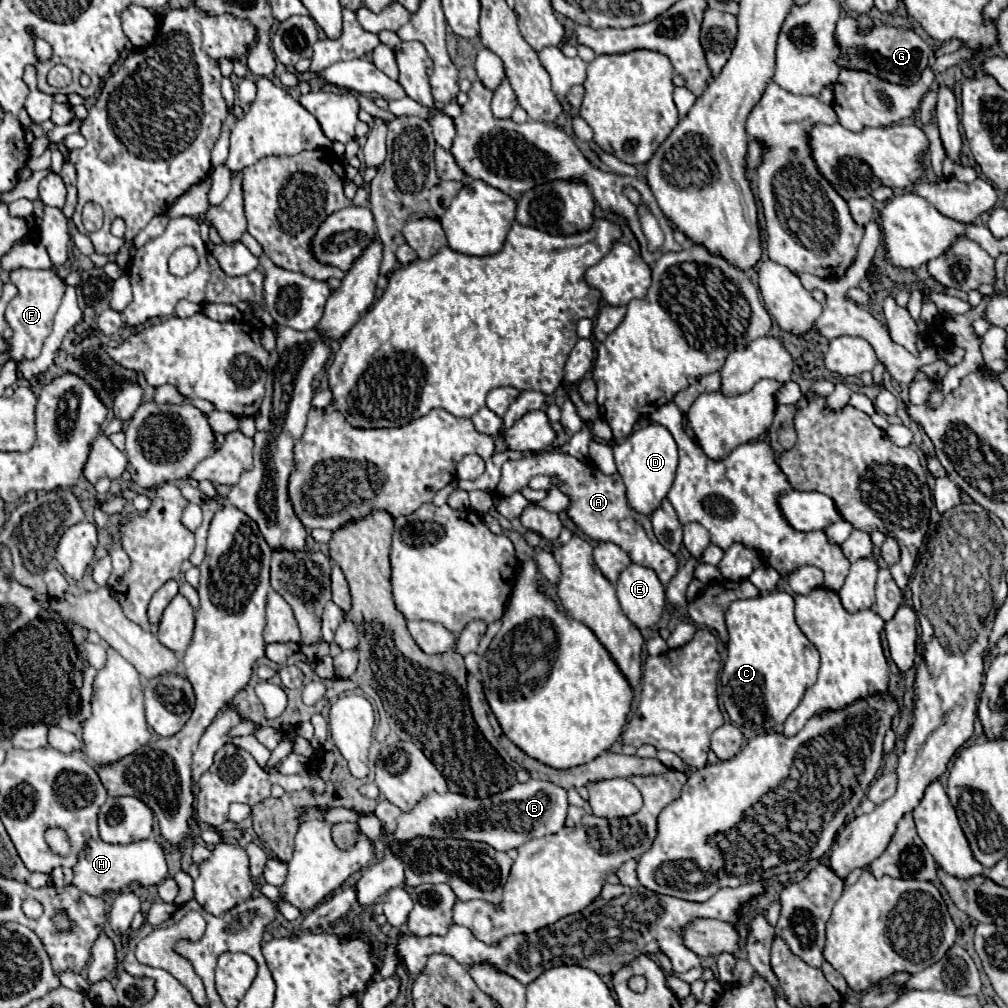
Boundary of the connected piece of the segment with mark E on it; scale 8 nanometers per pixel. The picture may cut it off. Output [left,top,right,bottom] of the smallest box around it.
[616,564,664,628]

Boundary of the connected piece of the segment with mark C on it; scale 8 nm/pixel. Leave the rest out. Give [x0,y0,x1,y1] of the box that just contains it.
[722,592,820,732]

